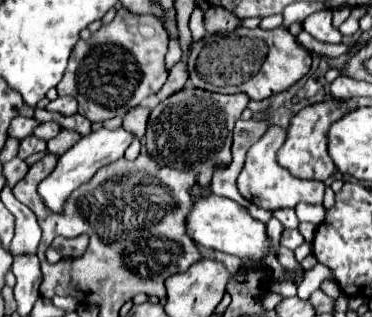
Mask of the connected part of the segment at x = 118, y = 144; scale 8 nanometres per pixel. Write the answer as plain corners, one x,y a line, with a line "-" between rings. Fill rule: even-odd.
100,128
96,132
90,132
88,136
80,138
66,154
62,154
56,162
56,168
38,184
38,196
42,198
44,206
58,214
62,212
62,206
64,202
68,200
68,196
82,184
86,184
102,166
108,166
112,162
116,162
118,158
124,156
124,150
128,148
128,144
134,140
134,136
130,132
126,132
124,128
118,128
118,130
106,130
106,128

